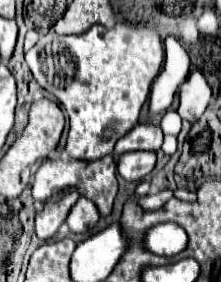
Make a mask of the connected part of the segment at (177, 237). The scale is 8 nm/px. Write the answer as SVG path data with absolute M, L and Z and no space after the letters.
M173 222L155 224L149 230L145 230L141 238L141 246L155 256L165 256L165 258L177 256L187 246L187 234L181 226Z

